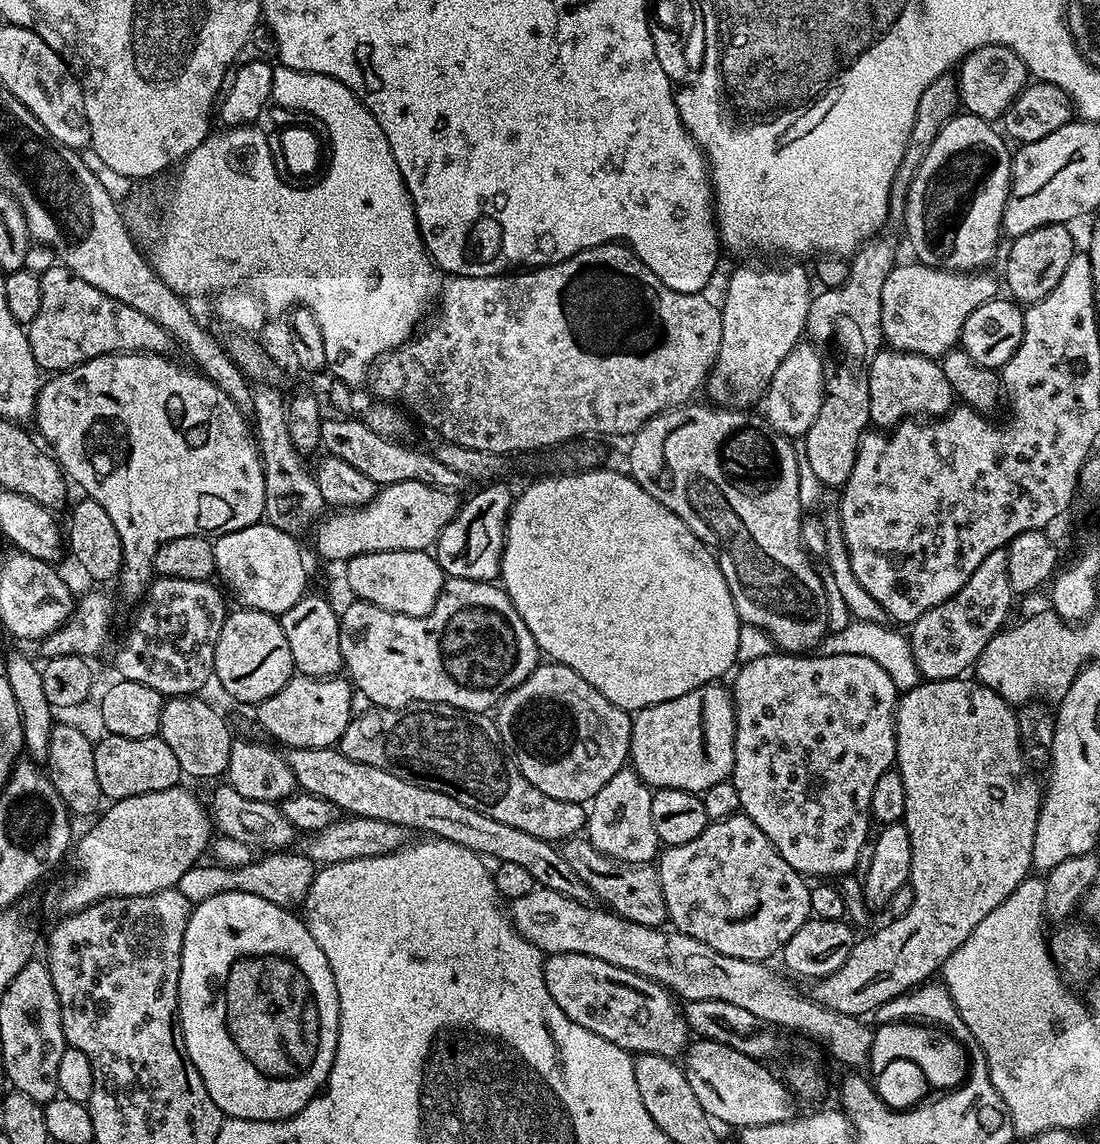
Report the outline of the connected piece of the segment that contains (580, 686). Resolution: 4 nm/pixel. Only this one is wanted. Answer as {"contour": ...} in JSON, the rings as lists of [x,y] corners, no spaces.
{"contour":[[[555,662],[537,663],[533,672],[521,684],[505,694],[503,700],[495,709],[494,723],[500,732],[503,747],[507,749],[512,759],[516,761],[516,765],[520,767],[520,773],[531,784],[538,786],[538,790],[542,790],[542,794],[550,794],[550,798],[558,798],[562,802],[574,802],[575,804],[591,802],[598,794],[598,790],[602,790],[602,786],[606,786],[606,782],[610,782],[610,778],[614,778],[614,774],[618,774],[618,770],[622,770],[630,760],[628,751],[630,750],[630,738],[632,737],[632,716],[624,709],[614,706],[614,702],[610,702],[610,698],[606,698],[601,692],[594,690],[594,686],[590,686],[590,682],[586,682],[586,678],[582,678],[577,672],[570,670],[564,664]]]}

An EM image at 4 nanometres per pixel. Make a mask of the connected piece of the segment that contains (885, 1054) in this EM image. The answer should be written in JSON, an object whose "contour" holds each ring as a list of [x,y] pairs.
{"contour":[[[887,1021],[879,1025],[873,1033],[869,1069],[874,1072],[896,1056],[914,1058],[922,1068],[924,1076],[931,1079],[931,1085],[938,1090],[951,1090],[959,1087],[967,1077],[970,1065],[963,1043],[947,1031],[911,1021]]]}

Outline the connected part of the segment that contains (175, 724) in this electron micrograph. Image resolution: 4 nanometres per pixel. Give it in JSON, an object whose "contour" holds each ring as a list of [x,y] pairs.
{"contour":[[[193,694],[165,699],[158,735],[170,750],[174,750],[174,758],[178,758],[178,766],[185,777],[208,780],[211,776],[223,777],[227,773],[234,733],[228,729],[227,722],[200,698]]]}

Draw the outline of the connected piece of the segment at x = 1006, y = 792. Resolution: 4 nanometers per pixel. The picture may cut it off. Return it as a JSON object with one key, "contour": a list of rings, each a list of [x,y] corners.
{"contour":[[[957,678],[954,680],[924,680],[916,684],[908,693],[901,695],[896,701],[896,763],[895,771],[900,773],[902,786],[906,789],[906,810],[904,811],[903,826],[908,831],[910,838],[910,883],[913,886],[914,902],[906,914],[889,919],[885,928],[872,932],[869,936],[861,935],[856,945],[850,950],[850,958],[838,966],[834,974],[824,976],[821,980],[811,985],[810,995],[813,1000],[830,1010],[838,1010],[838,1014],[850,1014],[861,1018],[875,1013],[886,1002],[890,1002],[895,996],[903,996],[905,992],[911,992],[917,986],[931,981],[932,976],[943,969],[946,958],[970,938],[974,926],[994,910],[994,906],[1006,902],[1010,894],[1014,894],[1014,886],[1027,880],[1033,871],[1032,855],[1034,854],[1034,838],[1036,837],[1036,823],[1040,813],[1040,801],[1042,799],[1042,780],[1028,769],[1024,761],[1025,749],[1022,747],[1020,735],[1020,722],[1013,705],[1006,703],[1000,693],[987,688],[985,684],[975,679]]]}

